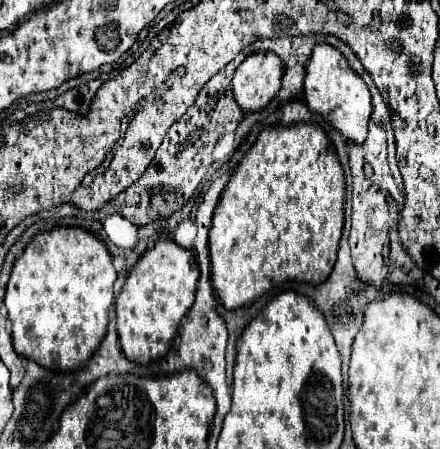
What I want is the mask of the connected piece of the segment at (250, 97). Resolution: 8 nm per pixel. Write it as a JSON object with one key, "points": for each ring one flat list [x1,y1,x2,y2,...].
{"points":[[256,51,248,55,234,73,234,99,244,111,264,109,280,91,284,65,272,51]]}

